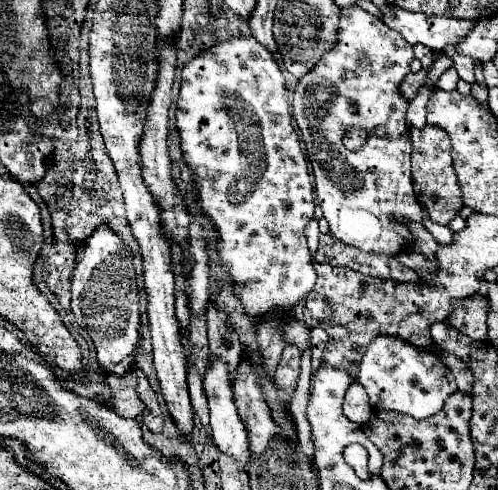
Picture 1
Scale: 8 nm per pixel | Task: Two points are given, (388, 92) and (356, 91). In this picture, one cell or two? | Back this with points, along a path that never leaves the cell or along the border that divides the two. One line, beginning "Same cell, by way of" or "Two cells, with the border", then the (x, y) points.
Same cell, by way of (388, 91), (383, 85), (375, 89)

